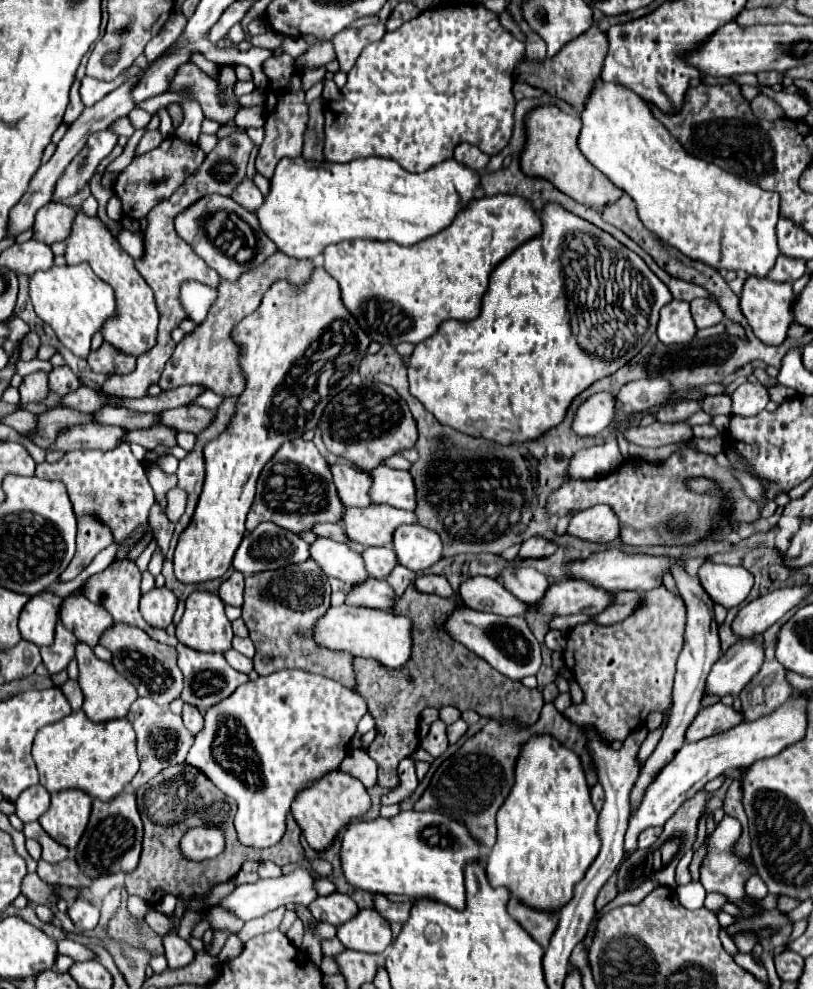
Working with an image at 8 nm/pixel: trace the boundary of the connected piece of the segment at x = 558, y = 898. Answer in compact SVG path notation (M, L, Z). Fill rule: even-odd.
M535 734L523 746L515 762L515 782L497 812L497 842L491 848L485 864L485 872L491 886L507 886L521 902L543 908L559 910L573 896L573 884L581 880L585 870L597 858L601 838L597 834L599 814L591 802L591 790L587 786L585 768L581 756L565 748L551 734Z

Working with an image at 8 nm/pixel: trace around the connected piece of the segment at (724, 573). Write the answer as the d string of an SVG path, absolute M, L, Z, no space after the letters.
M705 558L699 566L699 580L713 602L725 608L739 606L753 586L751 574L737 574L737 568L715 564L711 558Z

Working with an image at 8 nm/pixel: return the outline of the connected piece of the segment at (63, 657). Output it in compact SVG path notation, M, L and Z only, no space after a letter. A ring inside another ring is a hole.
M59 622L57 624L57 632L55 632L55 642L51 646L41 648L43 666L51 674L61 672L63 668L67 668L67 664L75 656L75 644L77 644L77 638L71 632L65 632L63 624Z

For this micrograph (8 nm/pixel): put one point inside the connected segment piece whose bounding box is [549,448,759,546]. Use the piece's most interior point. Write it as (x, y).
(651, 500)

